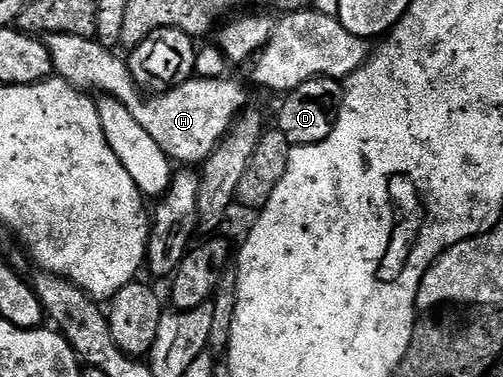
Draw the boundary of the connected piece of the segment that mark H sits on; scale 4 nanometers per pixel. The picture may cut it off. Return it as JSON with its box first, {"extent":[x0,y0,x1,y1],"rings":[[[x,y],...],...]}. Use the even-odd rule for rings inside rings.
{"extent":[47,33,247,167],"rings":[[[55,33],[48,38],[47,48],[53,60],[53,72],[60,80],[82,91],[114,97],[123,103],[123,107],[135,115],[139,127],[143,127],[143,131],[147,131],[147,135],[151,135],[151,139],[163,147],[169,160],[174,163],[182,161],[180,164],[185,167],[197,167],[205,162],[225,138],[238,113],[247,105],[244,91],[230,79],[219,77],[196,76],[163,93],[143,95],[128,64],[122,58],[120,61],[114,50],[105,49],[92,37]]]}

